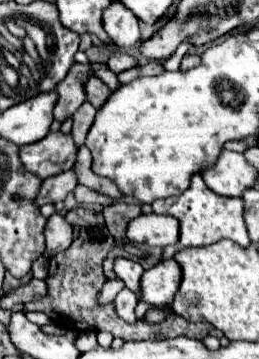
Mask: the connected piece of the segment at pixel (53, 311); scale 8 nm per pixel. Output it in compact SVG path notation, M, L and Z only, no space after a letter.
M68 211L66 219L70 223L80 225L80 235L78 239L74 239L74 243L58 253L56 257L50 259L50 267L48 267L48 277L46 277L46 285L48 285L48 293L46 297L38 299L38 301L30 301L26 303L28 311L44 311L58 327L68 329L72 333L84 333L84 331L108 331L114 337L122 337L124 341L146 341L146 339L170 339L170 337L194 337L194 339L204 339L210 331L208 323L192 323L186 321L180 315L166 315L166 319L162 323L148 323L144 319L139 319L134 325L124 323L116 311L114 305L104 305L100 307L96 303L98 291L104 285L104 273L102 273L102 263L110 251L110 247L114 245L114 237L108 233L106 225L104 225L104 217L102 215L88 215L88 221L84 221L78 213Z

